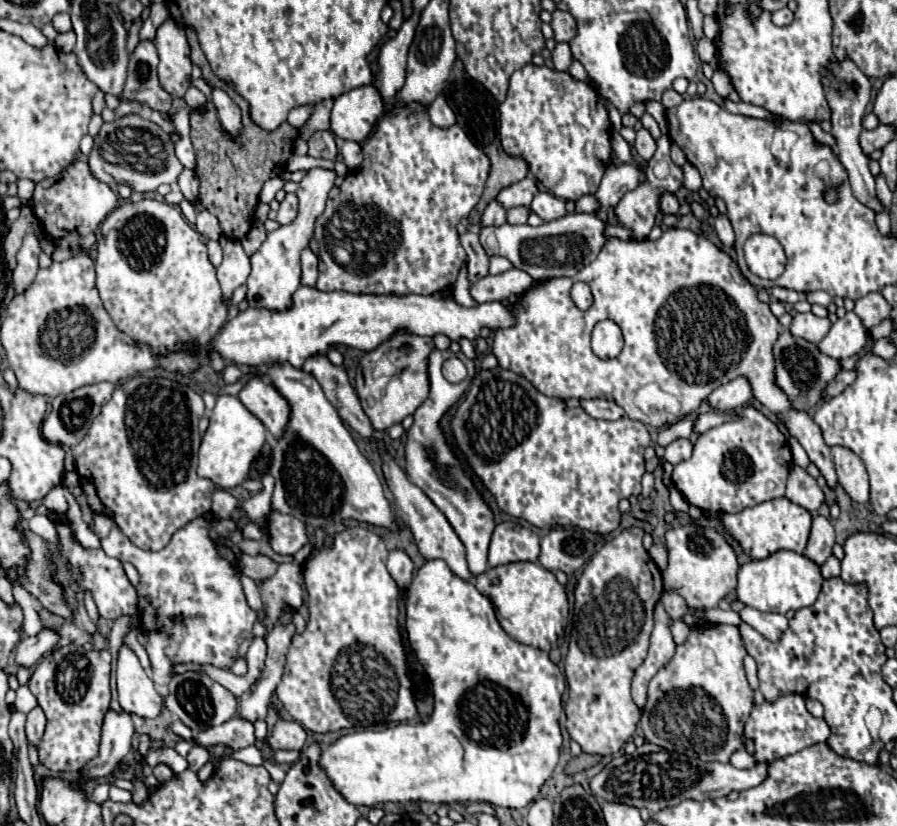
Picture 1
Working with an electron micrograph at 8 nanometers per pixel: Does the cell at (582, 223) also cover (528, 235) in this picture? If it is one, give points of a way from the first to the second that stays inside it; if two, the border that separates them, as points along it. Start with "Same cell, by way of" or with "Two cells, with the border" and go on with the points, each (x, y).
Same cell, by way of (555, 230)

